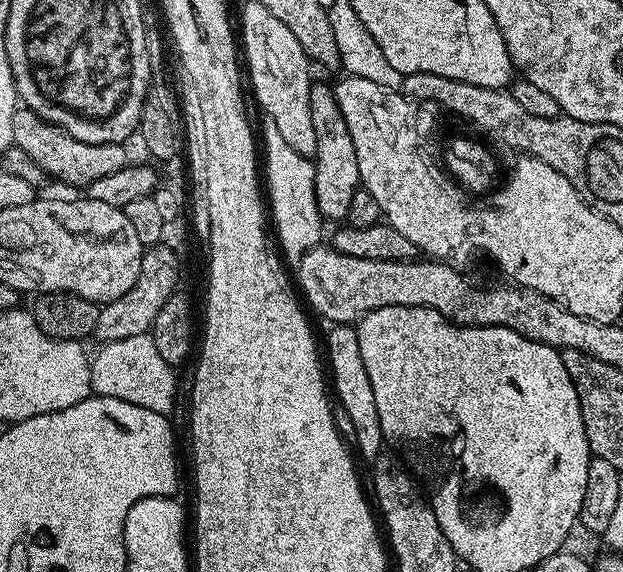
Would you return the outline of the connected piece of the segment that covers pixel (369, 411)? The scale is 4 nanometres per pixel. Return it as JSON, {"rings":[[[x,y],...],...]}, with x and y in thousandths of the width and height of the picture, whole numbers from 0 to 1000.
{"rings":[[[546,566],[530,572],[525,587],[525,612],[531,633],[528,657],[531,675],[535,675],[536,694],[541,696],[557,724],[562,745],[567,748],[567,759],[573,766],[571,788],[587,797],[592,808],[605,802],[613,788],[616,762],[613,748],[608,745],[608,724],[604,715],[602,689],[597,687],[596,664],[592,663],[587,642],[583,640],[581,619],[576,615],[575,584],[565,568]]]}

